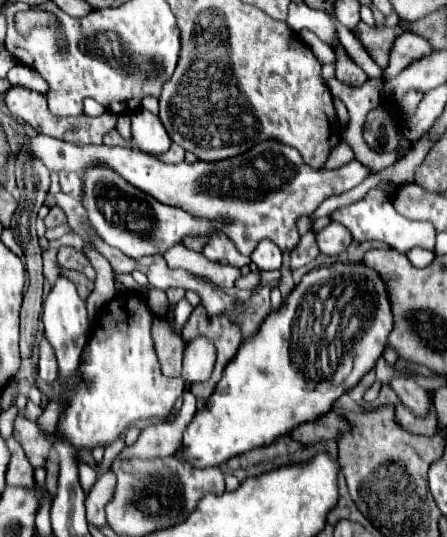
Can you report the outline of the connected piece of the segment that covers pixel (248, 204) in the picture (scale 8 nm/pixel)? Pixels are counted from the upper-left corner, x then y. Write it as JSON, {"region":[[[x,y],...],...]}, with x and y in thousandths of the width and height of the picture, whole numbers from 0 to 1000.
{"region":[[[83,251],[69,259],[65,281],[74,281],[74,292],[92,292],[92,300],[123,322],[132,318],[163,318],[172,326],[181,326],[190,315],[199,315],[199,307],[244,307],[253,311],[262,322],[271,322],[271,330],[280,330],[280,337],[289,337],[293,345],[311,348],[315,356],[333,359],[338,367],[347,367],[351,374],[383,382],[383,385],[405,385],[409,393],[427,397],[432,404],[445,408],[503,408],[508,419],[499,426],[490,426],[485,434],[499,434],[512,449],[521,449],[521,456],[530,460],[530,467],[539,475],[562,475],[575,460],[579,449],[588,445],[606,445],[624,464],[633,467],[655,467],[669,456],[669,430],[664,430],[664,408],[678,400],[700,400],[700,393],[740,363],[763,363],[790,348],[799,348],[821,326],[821,311],[812,311],[803,300],[785,300],[758,315],[700,315],[691,311],[678,292],[669,289],[664,277],[602,259],[602,263],[584,263],[575,270],[566,270],[553,285],[526,289],[517,296],[499,296],[499,300],[481,300],[481,304],[454,304],[454,300],[436,300],[436,304],[396,304],[396,307],[378,307],[356,300],[351,292],[333,292],[333,285],[315,285],[311,277],[280,277],[280,274],[239,274],[239,270],[159,270],[132,259],[114,259],[105,251]]]}

